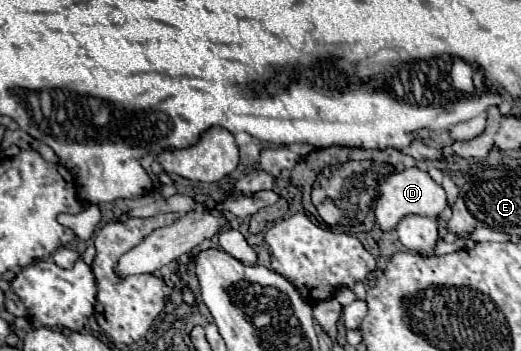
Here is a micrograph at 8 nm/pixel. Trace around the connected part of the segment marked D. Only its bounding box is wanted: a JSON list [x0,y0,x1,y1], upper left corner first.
[375,168,447,232]

